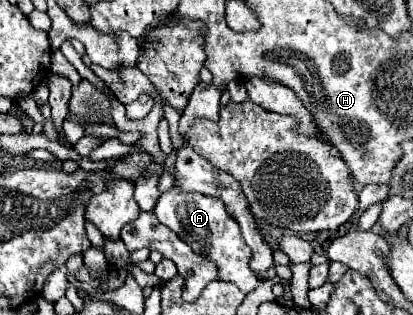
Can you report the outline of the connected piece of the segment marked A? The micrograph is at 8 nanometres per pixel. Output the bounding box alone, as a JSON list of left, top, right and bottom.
[155,188,257,294]

